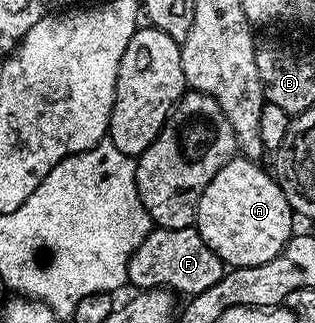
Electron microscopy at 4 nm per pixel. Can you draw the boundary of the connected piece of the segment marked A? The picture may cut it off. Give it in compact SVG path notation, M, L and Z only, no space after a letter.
M235 156L226 166L219 168L211 184L203 188L195 228L203 236L207 248L211 248L211 252L218 254L226 267L258 266L267 264L267 260L271 260L288 244L295 233L293 218L295 219L295 212L289 206L287 196L282 192L281 183L276 177L270 171L268 174L254 159Z

